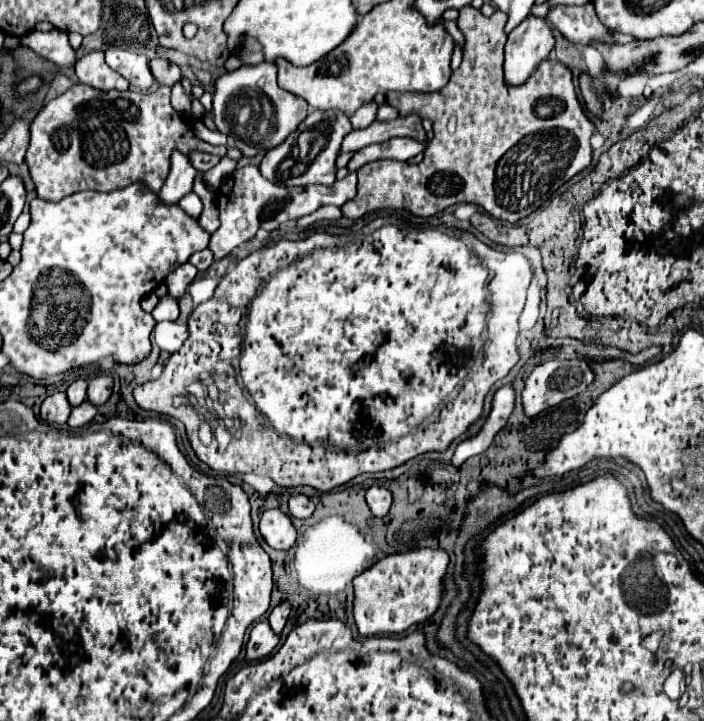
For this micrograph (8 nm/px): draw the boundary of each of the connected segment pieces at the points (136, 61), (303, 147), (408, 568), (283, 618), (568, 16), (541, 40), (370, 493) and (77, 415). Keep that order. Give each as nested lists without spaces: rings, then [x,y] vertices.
[[[111,47],[105,51],[105,61],[111,69],[127,77],[127,81],[137,89],[149,89],[155,83],[155,77],[149,69],[149,59],[145,55]]]
[[[319,111],[307,115],[307,119],[277,147],[265,153],[259,169],[269,181],[279,181],[279,185],[333,185],[337,175],[337,157],[341,151],[341,141],[353,131],[349,117],[343,111]]]
[[[419,549],[387,555],[355,577],[353,615],[359,635],[371,637],[383,633],[403,633],[411,625],[427,621],[441,605],[447,565],[449,555],[443,549]]]
[[[285,601],[285,603],[279,603],[271,615],[269,615],[269,623],[271,623],[271,629],[275,629],[275,633],[281,633],[285,623],[287,623],[287,617],[289,617],[289,611],[291,611],[291,605]]]
[[[593,3],[585,5],[555,5],[549,9],[549,21],[573,43],[589,45],[593,41],[599,43],[615,43],[607,33],[605,25],[597,19]]]
[[[529,15],[521,25],[517,25],[505,45],[505,77],[509,85],[521,85],[539,61],[547,59],[553,49],[555,39],[547,19]]]
[[[373,485],[371,489],[367,489],[367,503],[369,503],[369,509],[375,517],[385,517],[391,509],[391,503],[393,503],[393,495],[389,489],[385,487],[377,487]]]
[[[83,401],[83,405],[73,407],[67,425],[69,425],[69,427],[83,427],[85,423],[89,423],[89,421],[95,417],[95,413],[97,413],[97,407],[91,405],[89,401]]]

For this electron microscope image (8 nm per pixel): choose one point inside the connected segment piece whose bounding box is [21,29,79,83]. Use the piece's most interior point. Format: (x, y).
(54, 45)

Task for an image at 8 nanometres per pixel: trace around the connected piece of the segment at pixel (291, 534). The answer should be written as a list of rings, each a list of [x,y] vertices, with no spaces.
[[[269,509],[263,513],[259,531],[267,545],[271,545],[273,549],[289,549],[297,539],[297,531],[289,515],[285,515],[279,509]]]

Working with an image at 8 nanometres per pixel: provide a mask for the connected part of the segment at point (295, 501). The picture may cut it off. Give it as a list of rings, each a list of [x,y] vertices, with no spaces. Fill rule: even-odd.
[[[291,495],[291,499],[289,499],[289,511],[297,519],[307,519],[307,517],[313,515],[315,505],[313,505],[313,501],[307,495]]]

